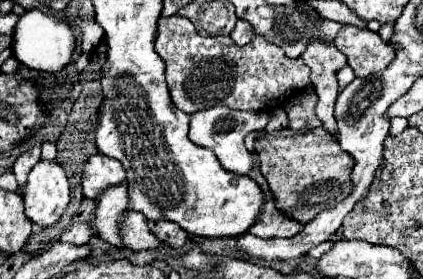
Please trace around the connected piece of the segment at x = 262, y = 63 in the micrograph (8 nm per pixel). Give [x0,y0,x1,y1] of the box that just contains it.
[155,16,311,114]

